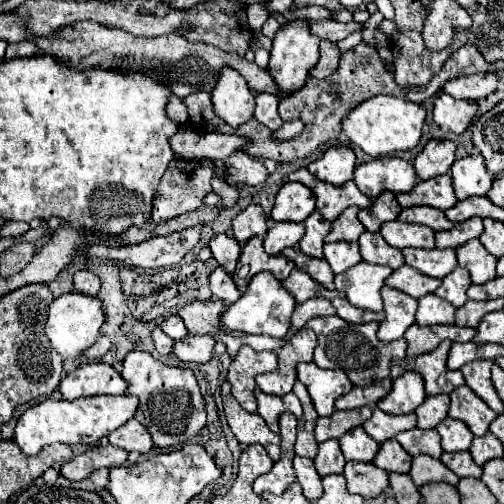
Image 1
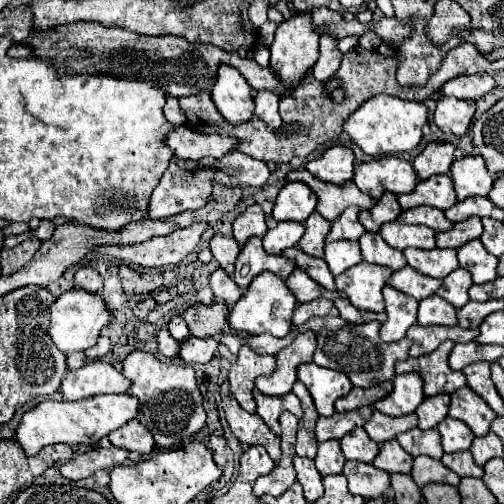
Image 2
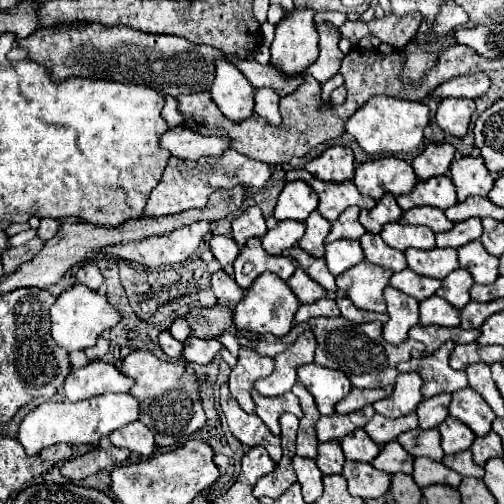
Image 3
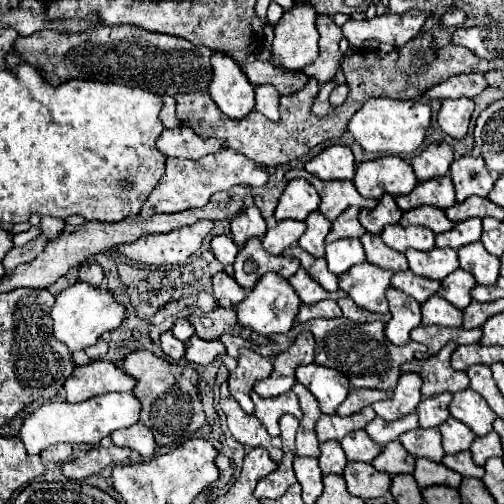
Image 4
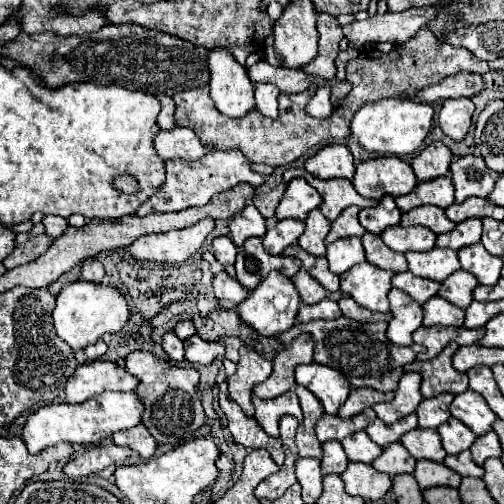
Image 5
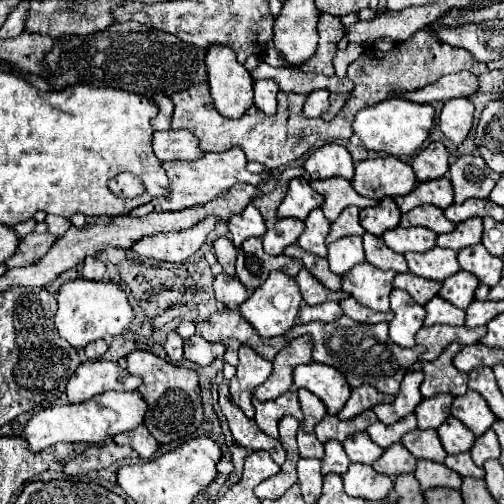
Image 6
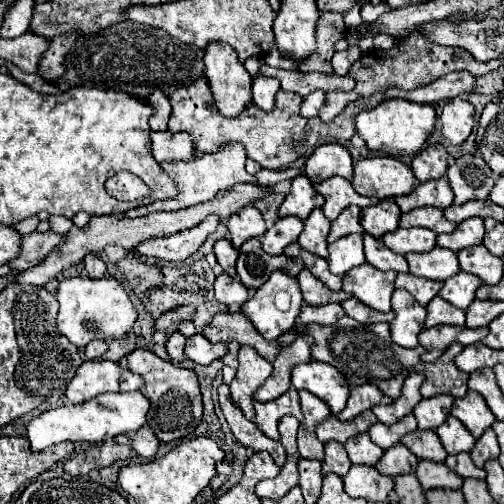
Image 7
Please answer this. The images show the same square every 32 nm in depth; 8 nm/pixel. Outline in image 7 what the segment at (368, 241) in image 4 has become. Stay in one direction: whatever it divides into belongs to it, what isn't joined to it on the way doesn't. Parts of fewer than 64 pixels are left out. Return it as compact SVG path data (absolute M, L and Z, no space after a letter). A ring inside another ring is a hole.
M364 234L364 252L366 252L366 262L372 264L378 270L394 270L394 272L408 272L408 262L404 256L394 254L384 246L382 240Z

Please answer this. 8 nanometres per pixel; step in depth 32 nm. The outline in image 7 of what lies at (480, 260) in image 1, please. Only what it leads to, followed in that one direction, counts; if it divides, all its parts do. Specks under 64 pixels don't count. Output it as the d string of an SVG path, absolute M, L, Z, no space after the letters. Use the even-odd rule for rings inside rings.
M482 244L460 250L458 260L460 260L460 268L464 272L480 276L484 280L484 284L492 286L492 284L498 284L502 278L502 258L492 256Z

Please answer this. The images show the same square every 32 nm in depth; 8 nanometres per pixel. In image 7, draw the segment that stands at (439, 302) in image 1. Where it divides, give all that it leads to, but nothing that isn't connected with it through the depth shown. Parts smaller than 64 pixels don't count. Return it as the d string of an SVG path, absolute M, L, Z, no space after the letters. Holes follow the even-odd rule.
M440 296L432 298L432 302L426 306L428 316L426 316L426 326L440 326L440 324L454 324L454 326L464 326L466 322L466 314L462 310L458 310L456 306L448 304L446 300L442 300Z

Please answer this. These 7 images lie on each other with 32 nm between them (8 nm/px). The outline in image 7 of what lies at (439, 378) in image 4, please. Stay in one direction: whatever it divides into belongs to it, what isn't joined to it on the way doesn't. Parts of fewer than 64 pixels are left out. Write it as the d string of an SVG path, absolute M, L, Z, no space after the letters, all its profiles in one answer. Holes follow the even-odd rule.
M452 344L436 364L420 364L418 370L424 372L426 380L422 384L422 396L432 398L438 394L450 394L454 398L464 398L468 392L468 374L460 372L454 364L454 356L464 350L462 344Z

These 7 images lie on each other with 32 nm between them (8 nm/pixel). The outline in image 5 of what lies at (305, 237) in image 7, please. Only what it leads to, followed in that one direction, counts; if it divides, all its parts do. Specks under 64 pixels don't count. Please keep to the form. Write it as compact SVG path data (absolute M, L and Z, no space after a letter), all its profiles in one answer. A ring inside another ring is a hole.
M316 208L306 218L306 230L300 236L298 244L312 256L326 256L326 244L324 238L330 232L330 222L324 218L324 214Z

